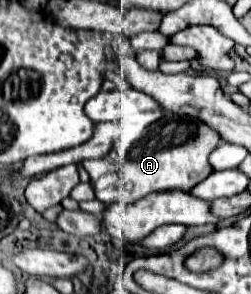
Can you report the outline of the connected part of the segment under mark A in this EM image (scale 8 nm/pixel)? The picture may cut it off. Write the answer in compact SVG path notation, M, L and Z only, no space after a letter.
M168 112L164 118L148 126L136 142L126 144L116 140L114 148L102 160L84 160L82 166L90 174L92 188L100 202L132 204L152 192L174 188L190 192L190 188L212 174L208 156L220 144L220 140L222 138L216 130L204 126L196 118Z

